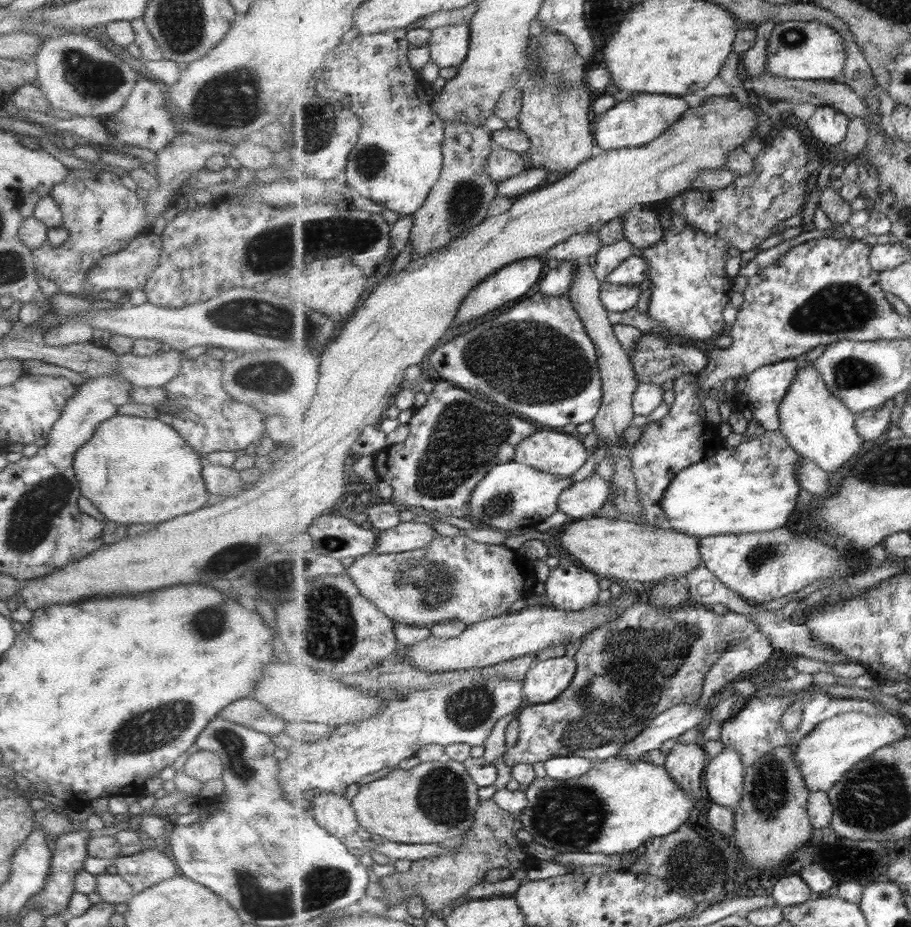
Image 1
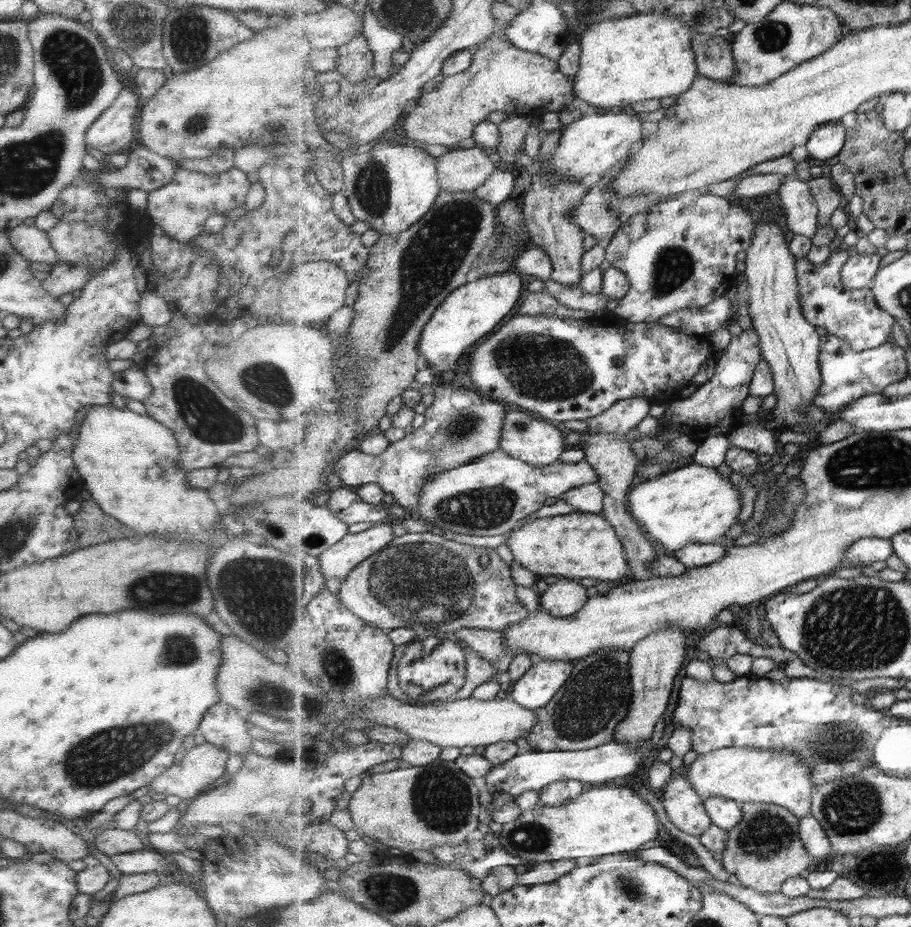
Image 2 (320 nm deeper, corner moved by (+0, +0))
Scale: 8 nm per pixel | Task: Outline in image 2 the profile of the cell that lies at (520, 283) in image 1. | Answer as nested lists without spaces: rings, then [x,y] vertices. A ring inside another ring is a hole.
[[[511,267],[508,272],[481,277],[454,290],[443,304],[438,306],[426,329],[423,330],[422,339],[418,344],[423,361],[435,371],[445,372],[457,368],[463,354],[471,346],[477,345],[487,334],[493,334],[493,330],[503,322],[503,318],[513,312],[521,296],[523,278]]]

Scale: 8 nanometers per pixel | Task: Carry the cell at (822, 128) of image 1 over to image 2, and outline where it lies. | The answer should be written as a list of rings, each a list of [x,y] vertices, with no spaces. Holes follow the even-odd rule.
[[[841,121],[822,124],[818,129],[815,129],[811,138],[807,139],[807,144],[804,144],[807,155],[811,159],[820,161],[837,157],[837,154],[845,146],[845,138],[848,134],[849,129],[845,128]]]

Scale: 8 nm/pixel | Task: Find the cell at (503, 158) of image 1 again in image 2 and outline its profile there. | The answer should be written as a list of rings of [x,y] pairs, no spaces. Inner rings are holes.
[[[478,144],[468,149],[451,149],[438,157],[438,177],[442,190],[475,191],[496,171],[495,162]]]

